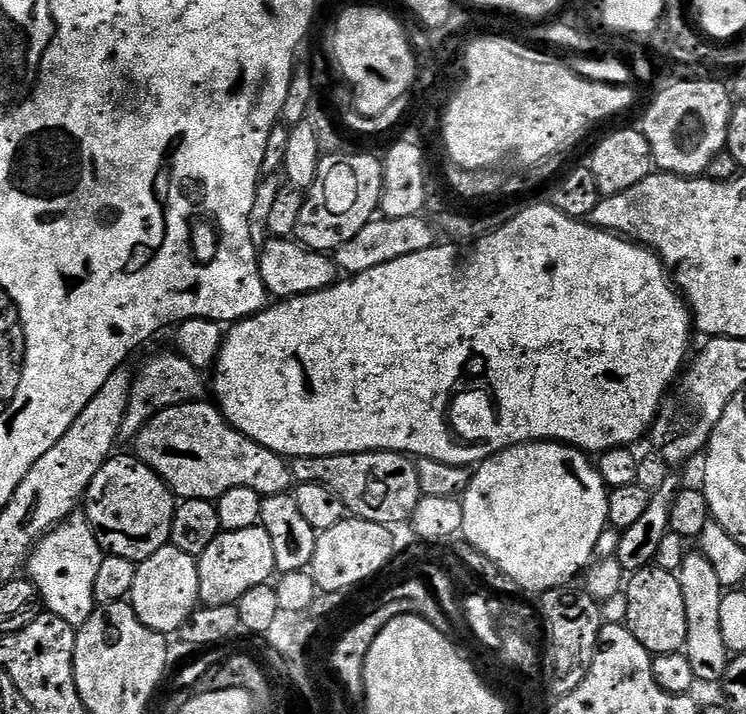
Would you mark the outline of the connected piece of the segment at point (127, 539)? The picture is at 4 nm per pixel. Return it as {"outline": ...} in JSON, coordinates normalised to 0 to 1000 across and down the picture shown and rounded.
{"outline":[[[155,636],[141,644],[131,664],[126,664],[117,689],[113,690],[110,711],[130,751],[135,770],[146,779],[169,782],[185,791],[196,782],[201,782],[201,776],[212,776],[212,770],[227,766],[237,704],[237,696],[231,685],[221,678],[205,655],[186,648],[181,637],[160,639]]]}

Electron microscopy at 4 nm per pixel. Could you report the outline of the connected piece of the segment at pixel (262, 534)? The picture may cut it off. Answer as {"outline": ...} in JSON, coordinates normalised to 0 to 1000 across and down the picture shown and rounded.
{"outline":[[[347,737],[330,742],[295,744],[292,754],[287,754],[282,766],[267,779],[263,791],[268,846],[276,852],[315,846],[324,832],[330,832],[330,826],[358,818],[371,805],[362,748],[357,748],[357,742]]]}

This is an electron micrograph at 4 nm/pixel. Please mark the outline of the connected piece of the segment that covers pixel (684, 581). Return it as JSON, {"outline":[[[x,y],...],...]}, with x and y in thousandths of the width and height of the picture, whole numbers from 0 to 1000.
{"outline":[[[937,770],[924,772],[918,777],[914,793],[910,801],[906,803],[906,808],[914,821],[914,838],[920,843],[920,899],[917,901],[917,913],[925,927],[925,933],[930,938],[934,954],[944,957],[945,952],[949,958],[957,957],[958,952],[960,957],[969,954],[976,937],[979,915],[973,899],[968,895],[968,860],[962,853],[968,849],[968,838],[973,825],[965,818],[962,803],[953,790],[953,784],[946,782]]]}

